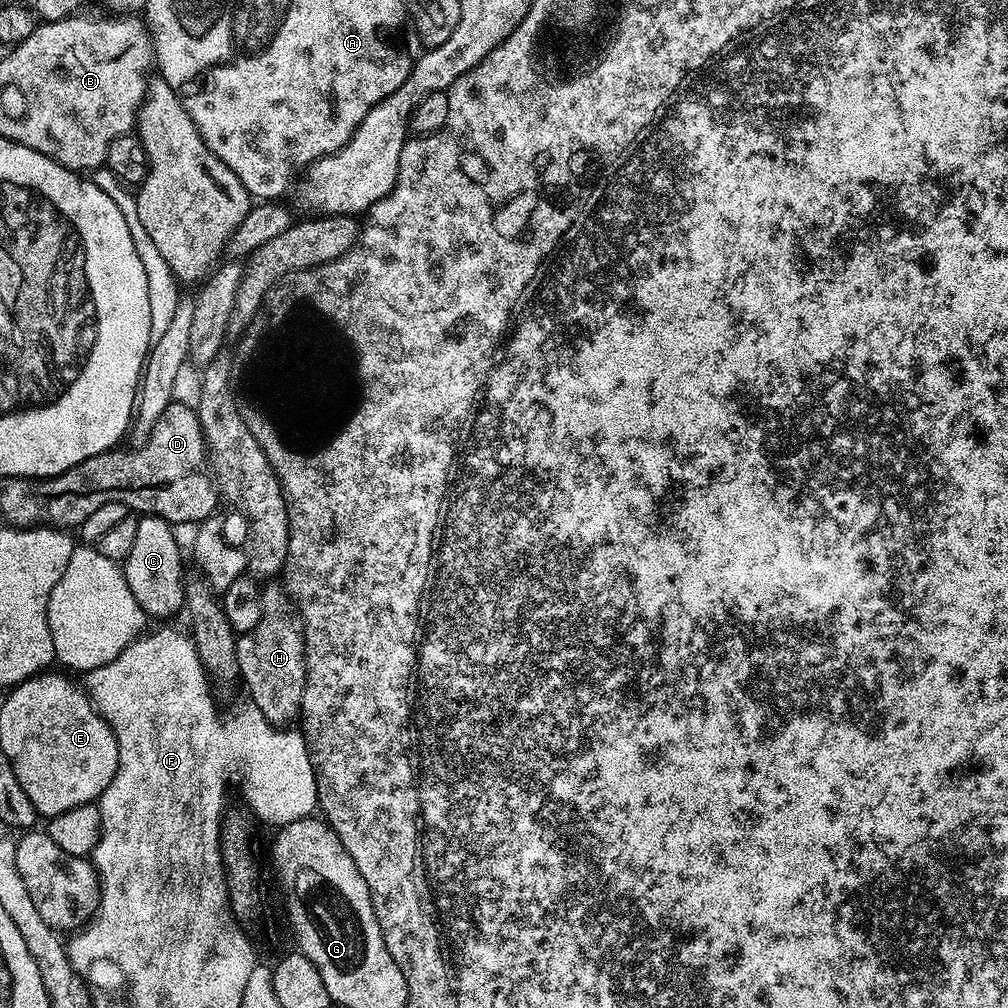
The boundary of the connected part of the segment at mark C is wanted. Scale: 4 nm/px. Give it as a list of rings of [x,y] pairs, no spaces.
[[[151,514],[141,515],[138,519],[138,531],[134,534],[134,546],[130,546],[130,554],[122,562],[126,586],[130,586],[130,594],[142,606],[145,617],[172,616],[176,611],[184,608],[184,560],[180,557],[180,544],[176,541],[177,529],[160,516]]]

